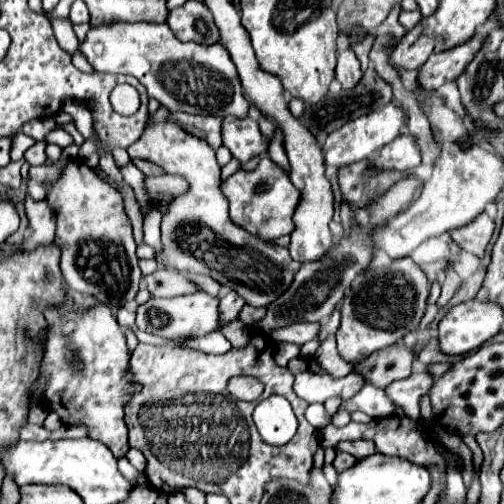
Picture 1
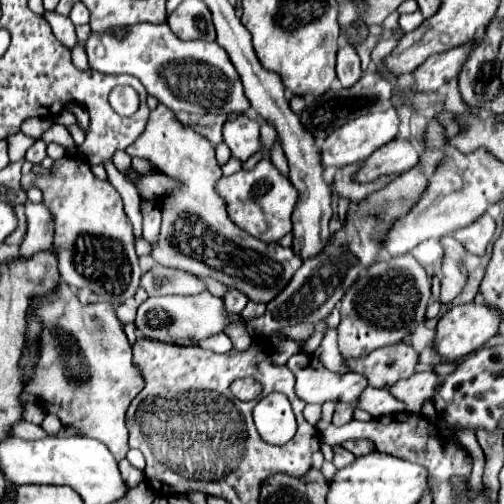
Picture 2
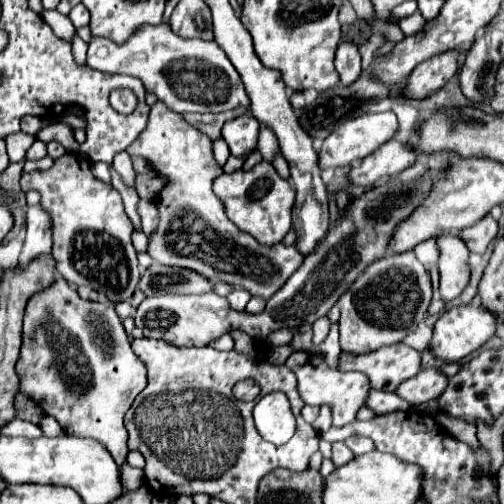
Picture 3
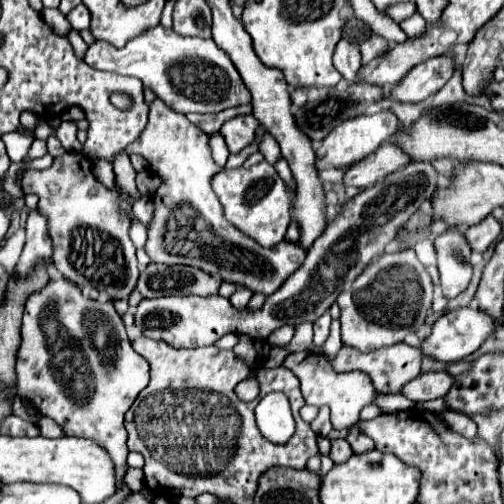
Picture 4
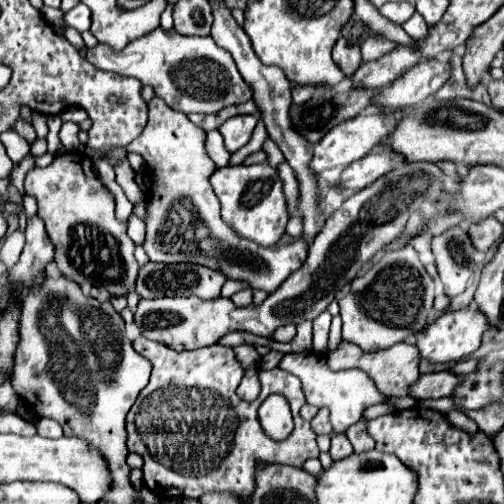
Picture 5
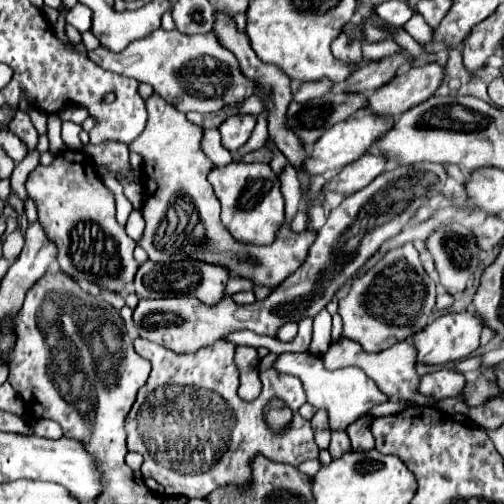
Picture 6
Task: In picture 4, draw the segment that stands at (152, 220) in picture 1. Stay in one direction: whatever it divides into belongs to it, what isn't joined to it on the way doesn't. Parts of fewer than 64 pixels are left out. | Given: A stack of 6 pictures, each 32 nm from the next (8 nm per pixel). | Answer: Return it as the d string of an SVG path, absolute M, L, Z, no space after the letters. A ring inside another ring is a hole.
M140 198L136 204L134 204L134 214L136 218L146 226L150 228L150 222L152 222L152 216L154 216L154 208L152 208L152 198Z

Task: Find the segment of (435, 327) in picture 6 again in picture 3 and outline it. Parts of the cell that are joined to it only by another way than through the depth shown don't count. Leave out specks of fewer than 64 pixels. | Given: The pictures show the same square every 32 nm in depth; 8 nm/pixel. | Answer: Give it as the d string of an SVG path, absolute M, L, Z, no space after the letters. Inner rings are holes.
M474 304L456 306L438 318L438 322L434 326L434 336L432 336L430 348L444 362L458 362L458 360L470 356L472 352L476 352L494 334L496 334L496 318L486 308L474 306Z

